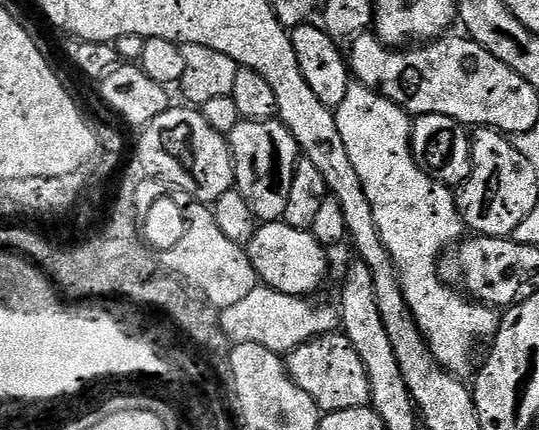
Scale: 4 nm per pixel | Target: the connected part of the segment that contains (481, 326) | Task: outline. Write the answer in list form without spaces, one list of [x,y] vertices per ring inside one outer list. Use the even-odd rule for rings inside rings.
[[[360,84],[350,85],[343,104],[335,111],[339,124],[339,136],[343,136],[343,145],[347,148],[347,156],[351,156],[351,165],[363,184],[363,192],[367,192],[367,200],[371,202],[371,212],[375,214],[375,224],[379,228],[379,236],[401,281],[401,291],[407,300],[407,308],[411,308],[411,316],[415,324],[423,332],[435,360],[448,370],[450,374],[464,375],[469,361],[473,358],[473,349],[480,338],[492,339],[499,325],[499,314],[492,306],[470,300],[460,289],[452,290],[437,275],[437,261],[448,246],[456,247],[466,237],[465,219],[461,217],[458,199],[450,187],[436,182],[427,172],[419,168],[413,159],[411,136],[413,124],[411,116],[401,106],[396,106],[381,94],[367,89]]]

